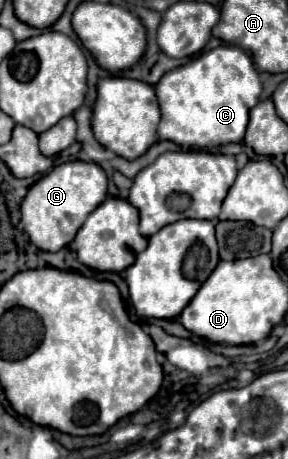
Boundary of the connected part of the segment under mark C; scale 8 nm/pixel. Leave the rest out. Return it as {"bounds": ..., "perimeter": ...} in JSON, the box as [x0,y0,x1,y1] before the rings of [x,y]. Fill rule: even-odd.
{"bounds":[155,46,261,148],"perimeter":[[[217,46],[163,74],[155,92],[161,108],[159,138],[187,148],[205,148],[243,142],[249,110],[259,102],[261,80],[243,48]]]}

